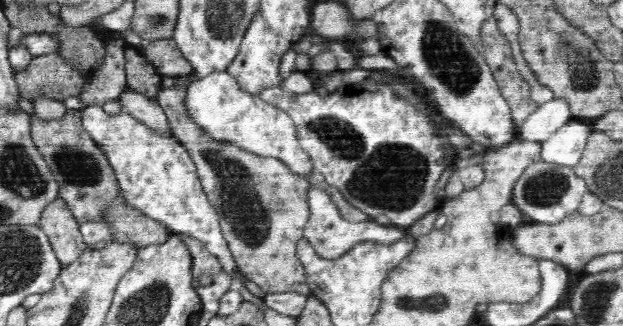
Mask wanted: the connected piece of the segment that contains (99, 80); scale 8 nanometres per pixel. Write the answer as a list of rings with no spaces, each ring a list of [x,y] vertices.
[[[113,32],[108,44],[105,44],[106,54],[100,68],[85,82],[78,94],[83,104],[102,105],[105,102],[120,98],[127,86],[126,69],[123,57],[126,46],[122,34]]]

